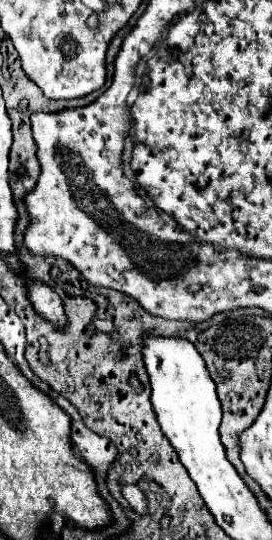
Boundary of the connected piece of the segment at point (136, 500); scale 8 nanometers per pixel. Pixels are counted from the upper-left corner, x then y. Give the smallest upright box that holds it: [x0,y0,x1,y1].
[122,485,148,513]

